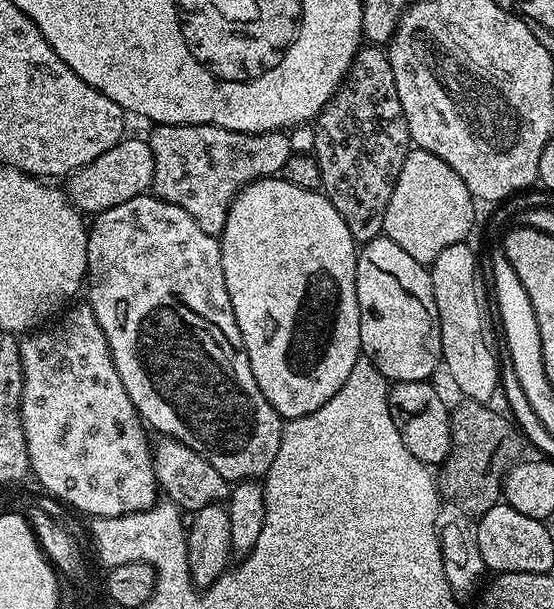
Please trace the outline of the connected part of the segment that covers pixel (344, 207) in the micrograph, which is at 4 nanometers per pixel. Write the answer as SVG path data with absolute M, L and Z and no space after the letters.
M362 46L358 48L357 56L353 59L353 65L349 68L349 73L341 81L341 87L337 89L336 94L326 102L324 110L317 115L315 127L317 129L313 132L313 149L311 149L311 152L321 170L321 188L325 193L325 197L331 202L331 206L335 206L335 210L339 210L343 222L347 222L347 230L351 230L354 241L358 245L366 244L367 241L373 240L385 231L383 214L387 214L387 202L391 202L391 190L395 190L397 179L399 178L399 170L403 170L403 162L411 150L411 137L407 130L407 118L403 114L403 106L399 102L399 90L395 90L395 74L391 70L389 54L384 47Z

